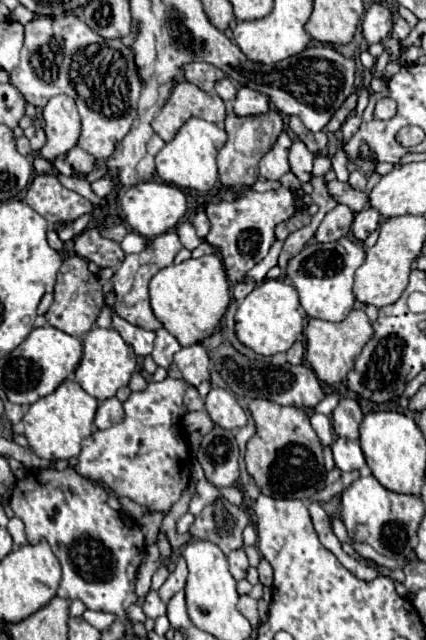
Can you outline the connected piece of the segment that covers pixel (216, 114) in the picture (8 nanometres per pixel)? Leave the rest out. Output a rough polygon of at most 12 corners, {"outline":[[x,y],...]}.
{"outline":[[179,82],[155,116],[165,142],[193,116],[219,124],[225,102],[195,84]]}

